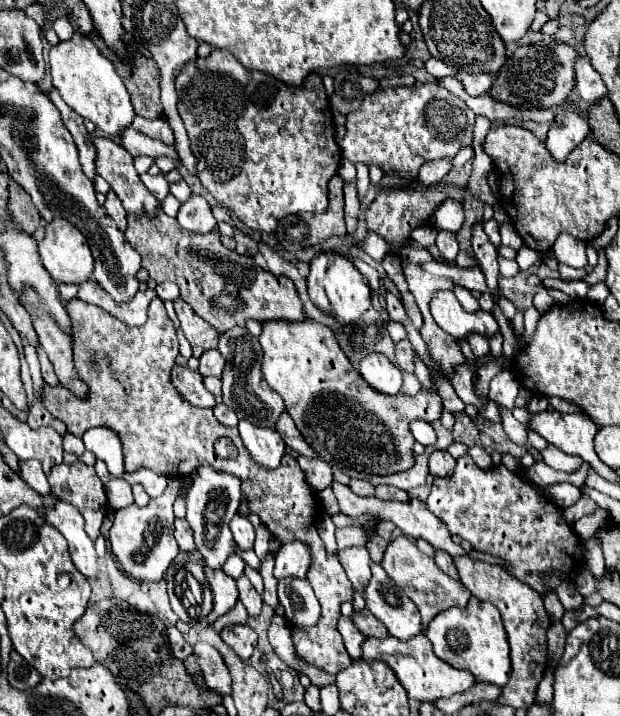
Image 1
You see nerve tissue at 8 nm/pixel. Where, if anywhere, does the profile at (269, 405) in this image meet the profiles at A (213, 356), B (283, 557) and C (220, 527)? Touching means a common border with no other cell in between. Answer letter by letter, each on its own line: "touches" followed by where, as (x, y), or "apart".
A: touches (223, 359)
B: apart
C: apart

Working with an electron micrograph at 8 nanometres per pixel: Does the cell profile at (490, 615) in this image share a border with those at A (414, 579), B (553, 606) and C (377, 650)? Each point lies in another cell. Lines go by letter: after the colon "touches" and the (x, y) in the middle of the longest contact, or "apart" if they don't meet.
A: touches (448, 608)
B: apart
C: touches (446, 661)

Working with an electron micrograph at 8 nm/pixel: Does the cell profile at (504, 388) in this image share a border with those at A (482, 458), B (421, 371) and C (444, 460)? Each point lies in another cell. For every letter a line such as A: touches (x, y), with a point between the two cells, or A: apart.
A: apart
B: apart
C: apart

